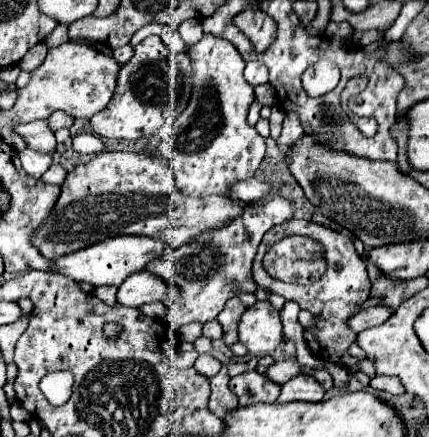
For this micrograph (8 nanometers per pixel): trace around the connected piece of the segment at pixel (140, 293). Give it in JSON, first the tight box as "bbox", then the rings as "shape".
{"bbox":[117,271,169,307],"shape":[[[139,271],[137,275],[129,275],[125,283],[117,289],[117,303],[125,307],[139,307],[143,303],[155,303],[167,299],[169,287],[161,277],[153,277],[147,271]]]}

